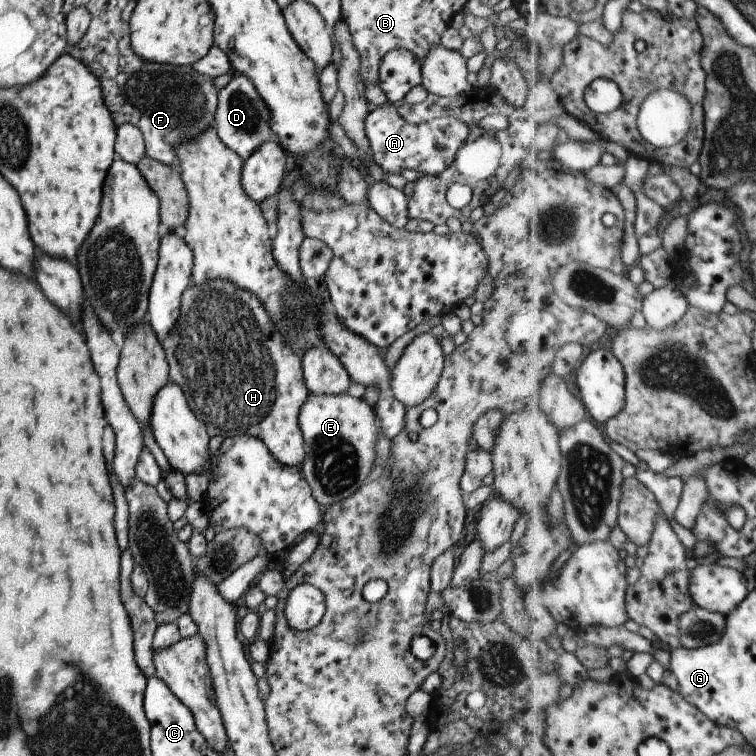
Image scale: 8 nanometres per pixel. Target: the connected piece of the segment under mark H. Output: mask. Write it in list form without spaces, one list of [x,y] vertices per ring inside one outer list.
[[[220,278],[203,281],[200,286],[191,284],[186,288],[184,294],[182,294],[178,320],[174,328],[170,330],[168,336],[165,336],[163,340],[161,340],[161,345],[166,351],[167,361],[169,362],[169,380],[182,387],[190,408],[194,411],[194,414],[206,424],[208,436],[222,435],[228,438],[236,436],[237,434],[246,434],[248,436],[254,436],[254,438],[260,438],[260,440],[266,444],[268,450],[270,450],[270,454],[274,456],[278,462],[286,464],[286,466],[292,466],[292,468],[301,468],[306,451],[304,437],[302,436],[302,432],[300,432],[300,425],[298,424],[298,416],[302,404],[308,400],[309,390],[305,383],[301,359],[294,354],[294,350],[290,348],[290,344],[286,344],[286,340],[282,338],[282,334],[278,332],[278,328],[276,328],[274,322],[270,320],[264,304],[262,304],[262,300],[258,300],[258,296],[254,296],[251,292],[242,290],[242,288],[236,288],[234,284],[230,284],[230,282],[226,282],[226,280],[220,280]]]

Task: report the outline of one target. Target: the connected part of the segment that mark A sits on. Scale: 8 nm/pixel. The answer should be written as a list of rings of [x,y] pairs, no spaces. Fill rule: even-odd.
[[[388,102],[371,107],[365,125],[372,158],[385,174],[402,174],[404,170],[416,170],[425,176],[439,175],[454,164],[456,153],[469,133],[469,126],[465,122],[458,117],[446,117],[442,113],[425,123],[406,122],[398,114],[398,105]]]

